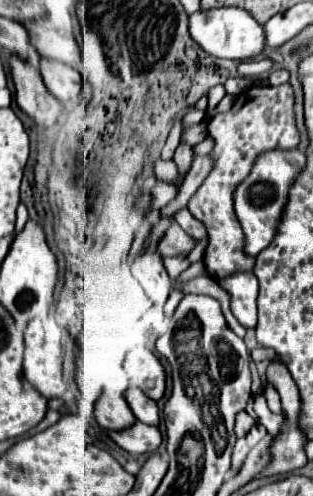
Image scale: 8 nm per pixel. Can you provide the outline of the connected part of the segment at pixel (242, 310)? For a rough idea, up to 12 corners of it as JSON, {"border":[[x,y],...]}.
{"border":[[252,271],[218,279],[230,309],[246,329],[256,327],[258,281]]}

